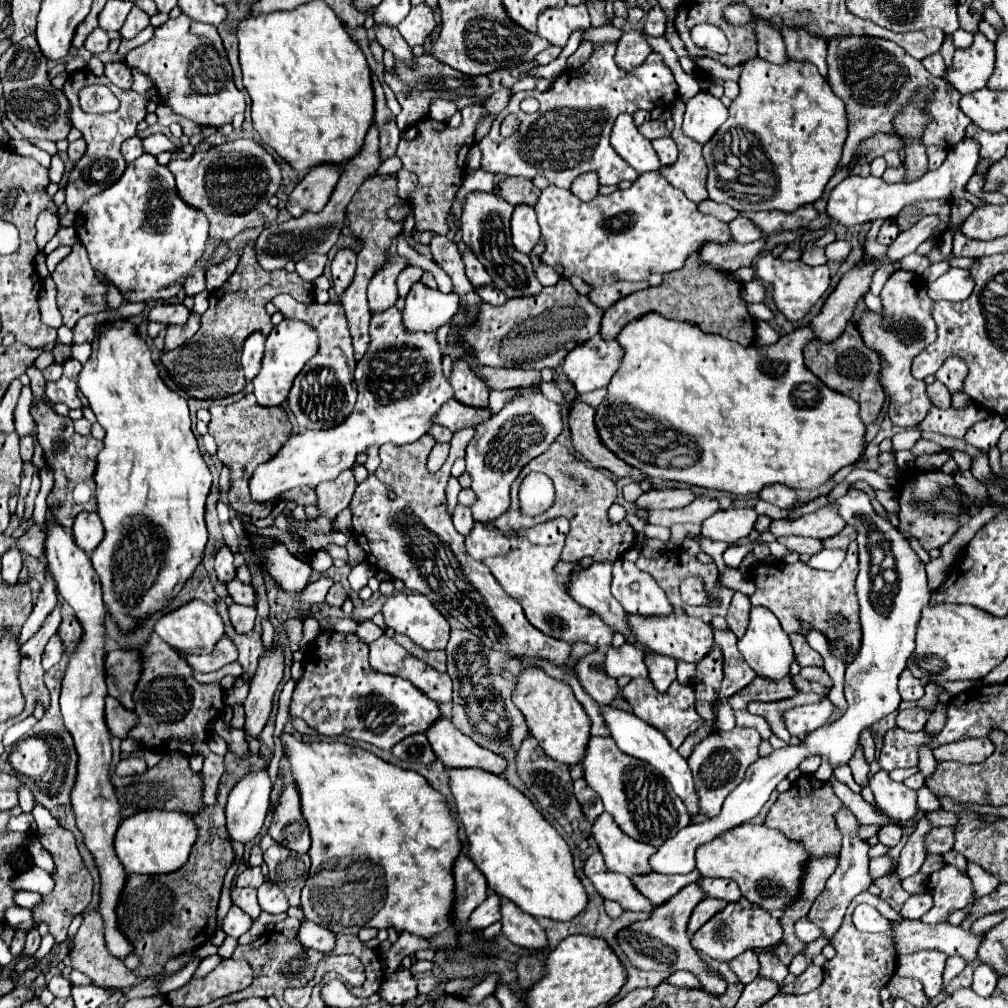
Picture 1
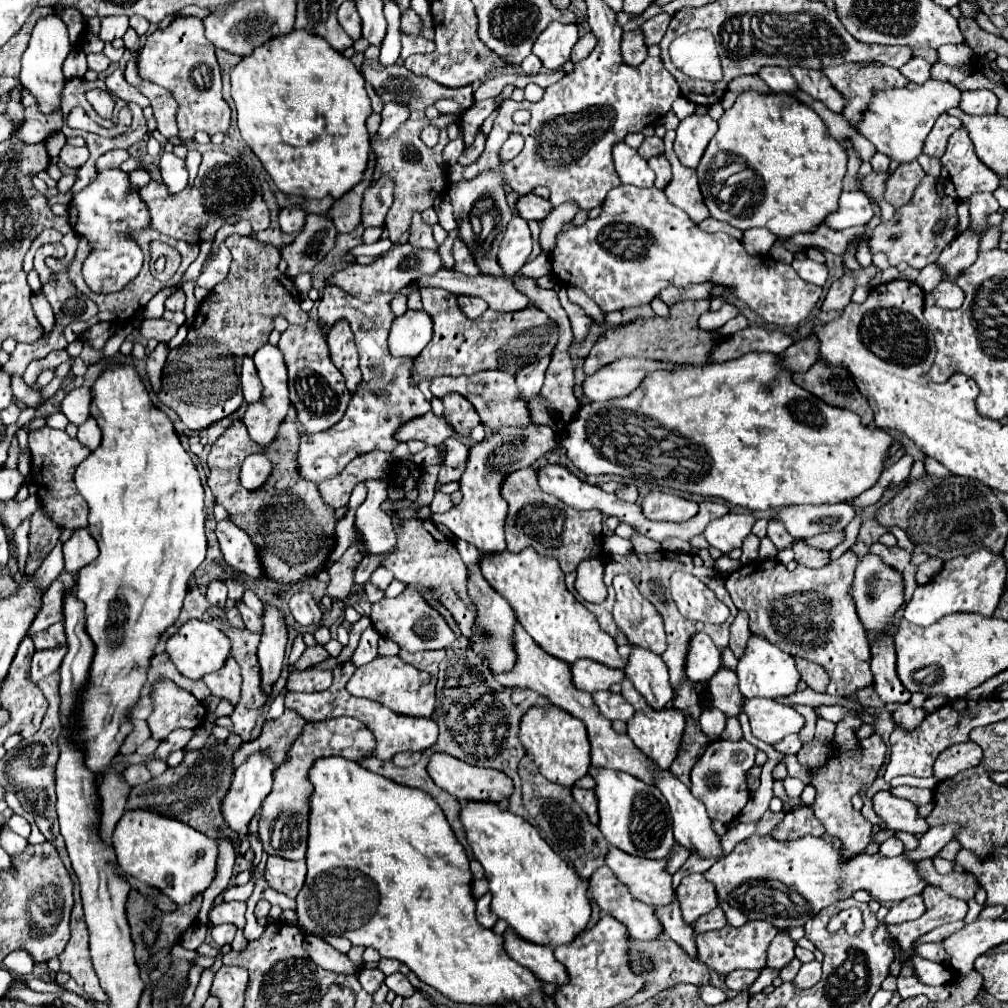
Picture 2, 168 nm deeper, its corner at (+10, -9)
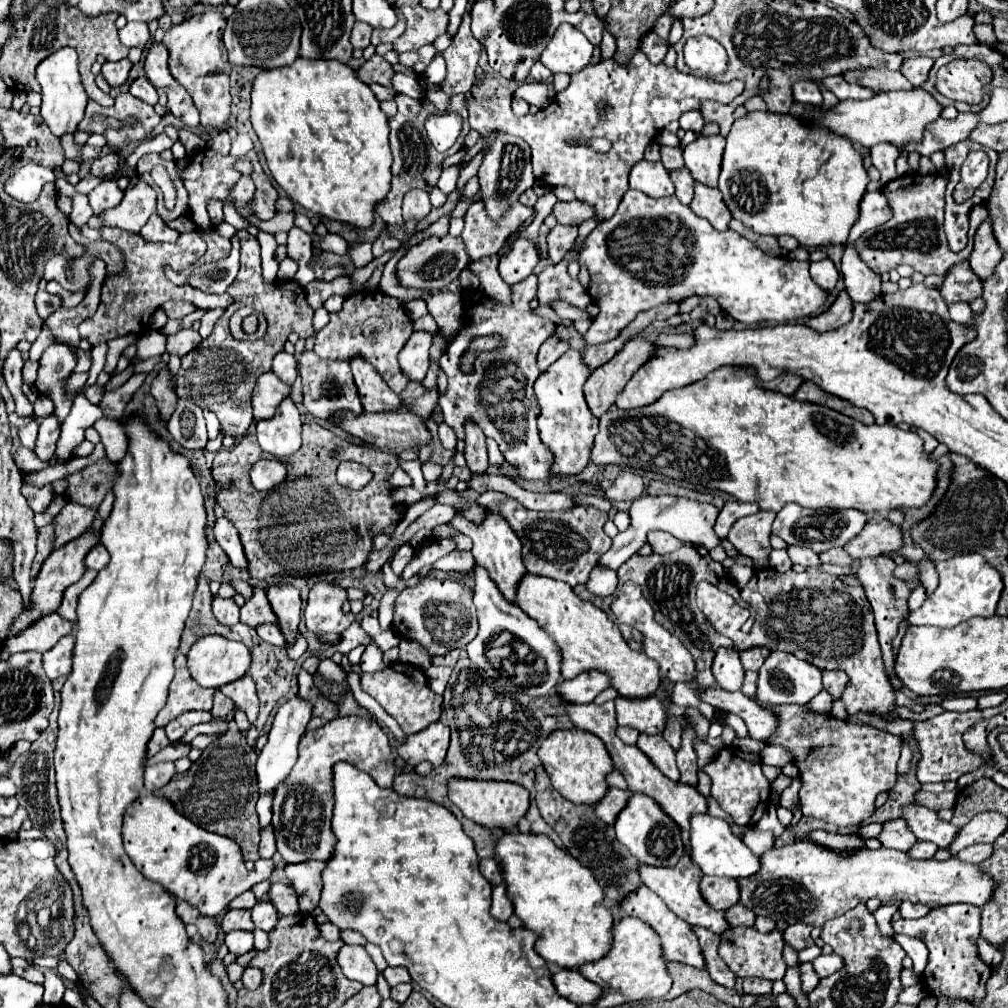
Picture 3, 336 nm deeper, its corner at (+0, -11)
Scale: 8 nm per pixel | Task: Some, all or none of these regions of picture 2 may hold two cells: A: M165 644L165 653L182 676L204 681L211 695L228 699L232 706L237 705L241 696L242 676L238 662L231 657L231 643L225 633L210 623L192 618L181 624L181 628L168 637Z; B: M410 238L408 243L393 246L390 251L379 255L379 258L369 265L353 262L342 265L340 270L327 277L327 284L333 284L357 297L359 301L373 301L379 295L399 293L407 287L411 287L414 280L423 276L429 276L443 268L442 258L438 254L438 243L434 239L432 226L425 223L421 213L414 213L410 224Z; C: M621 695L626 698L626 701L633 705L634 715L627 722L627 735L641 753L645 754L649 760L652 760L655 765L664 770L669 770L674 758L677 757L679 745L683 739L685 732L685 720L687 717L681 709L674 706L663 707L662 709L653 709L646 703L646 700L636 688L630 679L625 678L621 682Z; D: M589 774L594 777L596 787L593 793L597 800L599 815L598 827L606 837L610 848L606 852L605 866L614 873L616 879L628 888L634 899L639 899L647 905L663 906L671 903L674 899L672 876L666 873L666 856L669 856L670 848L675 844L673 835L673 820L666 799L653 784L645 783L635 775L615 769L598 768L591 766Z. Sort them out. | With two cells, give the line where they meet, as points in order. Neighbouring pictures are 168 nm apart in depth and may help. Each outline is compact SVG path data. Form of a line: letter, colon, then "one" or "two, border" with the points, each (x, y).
A: two, border (230, 656), (225, 659), (219, 668), (206, 673), (201, 679)
B: two, border (408, 243), (416, 248), (434, 249), (437, 251)
C: one
D: two, border (611, 846), (615, 846), (630, 855), (664, 859)

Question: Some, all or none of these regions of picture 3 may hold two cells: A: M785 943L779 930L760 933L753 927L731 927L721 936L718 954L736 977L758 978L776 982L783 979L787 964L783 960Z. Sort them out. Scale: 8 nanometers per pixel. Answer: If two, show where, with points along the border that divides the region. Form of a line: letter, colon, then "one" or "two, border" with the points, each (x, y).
A: one

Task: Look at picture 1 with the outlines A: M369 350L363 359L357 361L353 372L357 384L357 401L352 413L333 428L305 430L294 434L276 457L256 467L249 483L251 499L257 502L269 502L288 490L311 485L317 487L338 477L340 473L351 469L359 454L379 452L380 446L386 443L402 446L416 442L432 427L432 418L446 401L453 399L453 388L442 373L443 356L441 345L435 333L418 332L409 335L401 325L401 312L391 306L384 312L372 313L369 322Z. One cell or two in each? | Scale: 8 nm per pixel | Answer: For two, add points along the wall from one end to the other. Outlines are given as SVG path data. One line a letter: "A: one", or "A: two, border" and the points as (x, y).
A: one

